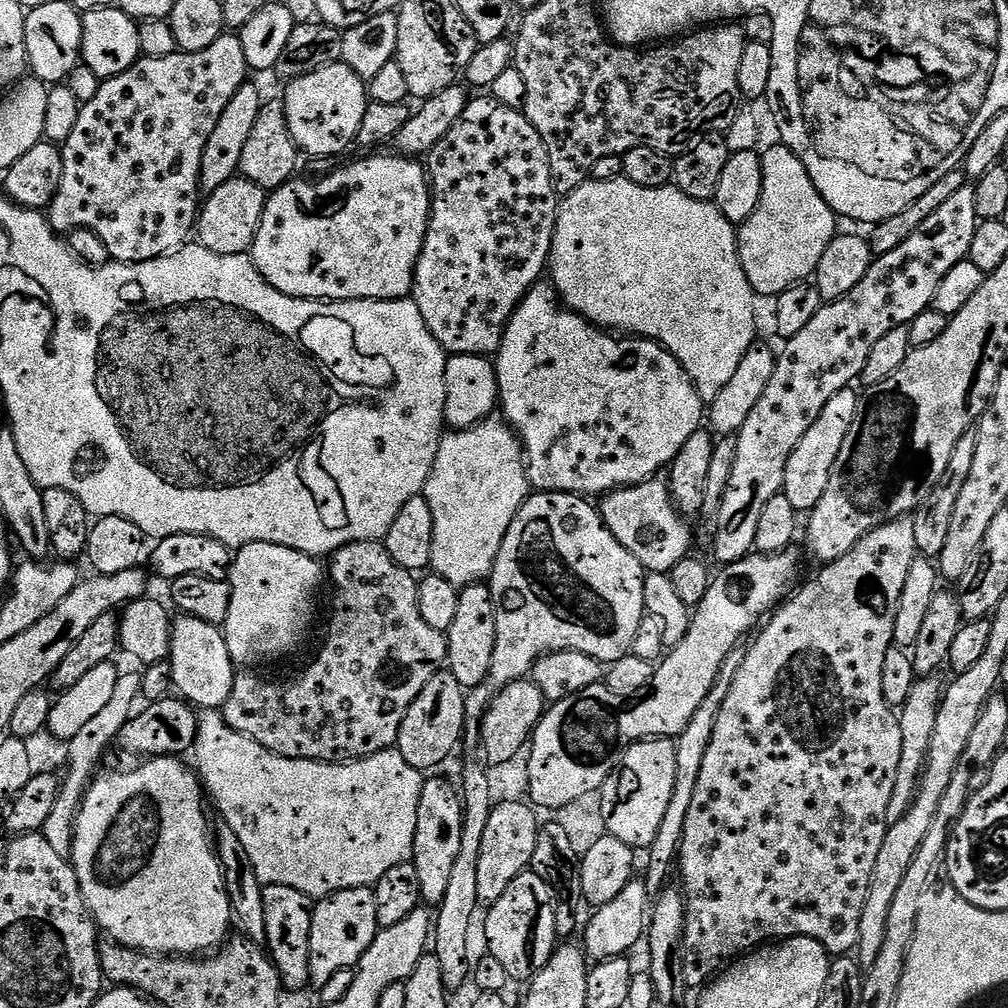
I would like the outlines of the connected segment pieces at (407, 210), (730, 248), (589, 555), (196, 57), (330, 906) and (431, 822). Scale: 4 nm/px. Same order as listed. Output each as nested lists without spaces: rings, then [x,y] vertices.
[[[368,154],[365,160],[356,160],[321,180],[300,180],[293,178],[282,187],[275,189],[266,202],[266,210],[262,214],[262,222],[258,226],[256,240],[252,243],[250,253],[257,270],[266,278],[274,290],[287,296],[303,300],[323,300],[335,302],[338,300],[403,300],[413,291],[416,282],[416,263],[422,254],[422,248],[428,234],[428,220],[432,217],[432,186],[425,165],[419,159],[391,154]]]
[[[589,178],[582,186],[575,188],[568,196],[560,200],[560,210],[556,213],[556,229],[552,243],[552,259],[550,261],[550,283],[556,289],[563,307],[571,308],[579,316],[583,316],[597,328],[611,330],[616,334],[631,334],[636,338],[653,340],[661,344],[670,355],[686,370],[686,374],[694,382],[698,394],[706,402],[718,398],[722,390],[730,383],[730,378],[738,371],[742,358],[757,343],[756,340],[756,303],[758,297],[750,286],[750,278],[746,278],[746,270],[742,270],[742,262],[736,245],[738,228],[719,212],[715,203],[707,200],[695,200],[687,196],[675,186],[666,188],[647,188],[625,180],[594,180]]]
[[[533,491],[518,510],[506,538],[498,550],[498,558],[492,563],[490,587],[496,603],[498,634],[487,680],[478,692],[491,698],[510,686],[515,680],[523,680],[544,656],[552,652],[581,652],[607,666],[632,651],[634,634],[638,634],[638,622],[644,611],[644,577],[646,570],[610,534],[600,517],[599,507],[591,499],[569,492]]]
[[[225,34],[217,38],[214,46],[206,46],[206,50],[198,50],[197,52],[177,50],[166,58],[141,58],[130,70],[103,81],[99,85],[100,89],[89,100],[83,101],[78,114],[78,123],[74,125],[70,138],[66,138],[66,142],[62,145],[64,154],[62,182],[46,212],[52,229],[57,234],[67,234],[76,228],[85,228],[98,234],[98,238],[102,238],[102,242],[106,242],[109,257],[117,264],[137,264],[138,262],[169,256],[171,252],[179,252],[185,244],[189,243],[198,223],[198,213],[202,207],[202,193],[200,191],[202,150],[206,150],[206,142],[210,142],[210,134],[214,134],[214,126],[218,126],[218,118],[222,118],[222,110],[226,110],[226,106],[230,106],[230,98],[234,98],[234,94],[238,94],[238,90],[249,79],[249,76],[250,69],[246,62],[246,53],[242,50],[239,35]]]
[[[351,888],[323,897],[312,909],[310,922],[310,984],[320,989],[338,974],[338,970],[355,968],[362,954],[370,950],[376,933],[381,929],[378,922],[376,894],[372,888]]]
[[[425,779],[422,798],[418,800],[418,827],[414,830],[414,854],[410,863],[418,870],[418,882],[422,886],[421,901],[428,906],[439,906],[446,898],[450,877],[458,850],[462,850],[462,822],[464,801],[461,793],[448,780]]]

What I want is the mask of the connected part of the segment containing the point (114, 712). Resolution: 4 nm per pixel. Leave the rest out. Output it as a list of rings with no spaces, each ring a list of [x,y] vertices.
[[[124,672],[114,686],[113,697],[110,698],[109,705],[98,714],[97,717],[89,721],[89,724],[74,736],[66,746],[66,767],[61,781],[60,792],[56,796],[54,809],[50,812],[50,817],[46,820],[46,826],[42,829],[50,846],[58,854],[67,859],[72,852],[73,826],[77,813],[80,811],[80,804],[88,792],[89,786],[95,779],[100,766],[98,766],[102,756],[114,744],[119,737],[122,726],[130,720],[134,714],[134,706],[138,694],[142,688],[142,678],[134,672]]]

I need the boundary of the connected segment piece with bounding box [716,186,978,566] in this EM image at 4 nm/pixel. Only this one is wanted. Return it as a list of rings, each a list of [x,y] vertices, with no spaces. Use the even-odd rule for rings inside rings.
[[[965,186],[939,210],[934,210],[898,250],[875,257],[866,278],[862,278],[850,294],[825,303],[818,314],[814,314],[814,319],[783,345],[784,353],[779,353],[774,378],[770,378],[762,402],[750,410],[750,418],[746,418],[734,440],[736,457],[732,460],[728,493],[724,496],[728,528],[722,529],[716,540],[721,565],[734,564],[753,551],[762,509],[770,498],[781,495],[786,462],[790,462],[794,446],[798,446],[806,430],[818,422],[818,414],[822,414],[826,402],[860,380],[875,344],[885,334],[890,334],[890,330],[911,324],[918,314],[931,308],[942,278],[946,278],[946,273],[958,266],[958,262],[968,259],[977,223],[974,187]]]

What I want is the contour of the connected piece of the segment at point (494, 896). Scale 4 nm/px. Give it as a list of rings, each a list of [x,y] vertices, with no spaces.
[[[524,800],[502,802],[495,805],[490,814],[490,822],[486,822],[486,834],[482,834],[482,850],[478,850],[478,898],[481,905],[490,906],[506,894],[510,882],[529,871],[534,858],[534,846],[538,846],[538,834],[542,827],[541,821],[536,821],[537,809]]]

